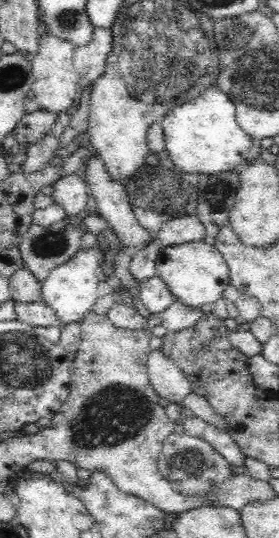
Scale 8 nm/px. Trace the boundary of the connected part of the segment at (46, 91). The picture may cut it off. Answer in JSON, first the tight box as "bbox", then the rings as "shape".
{"bbox":[31,33,79,114],"shape":[[[50,33],[41,35],[39,40],[38,51],[31,60],[35,75],[35,82],[32,86],[34,99],[40,106],[39,109],[60,114],[62,111],[66,112],[68,107],[72,105],[76,94],[79,93],[78,78],[73,66],[73,53],[76,47],[72,42],[58,39]]]}

